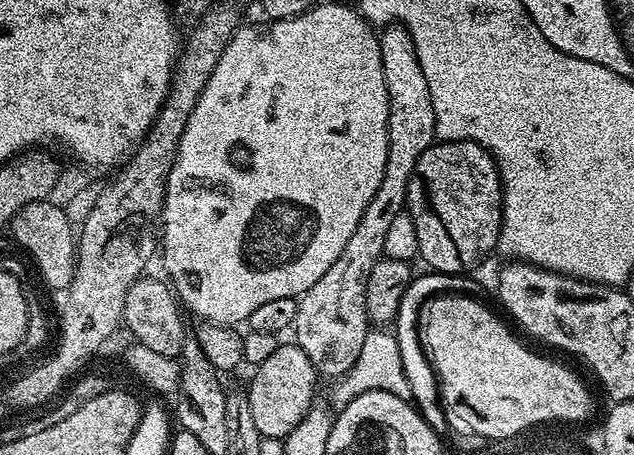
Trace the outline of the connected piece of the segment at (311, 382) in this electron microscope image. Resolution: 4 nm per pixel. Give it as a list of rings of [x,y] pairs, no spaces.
[[[280,343],[277,351],[265,359],[265,363],[254,366],[251,386],[245,389],[249,411],[253,411],[253,423],[260,437],[286,439],[301,423],[301,419],[311,410],[315,397],[317,374],[309,355],[300,345]]]

